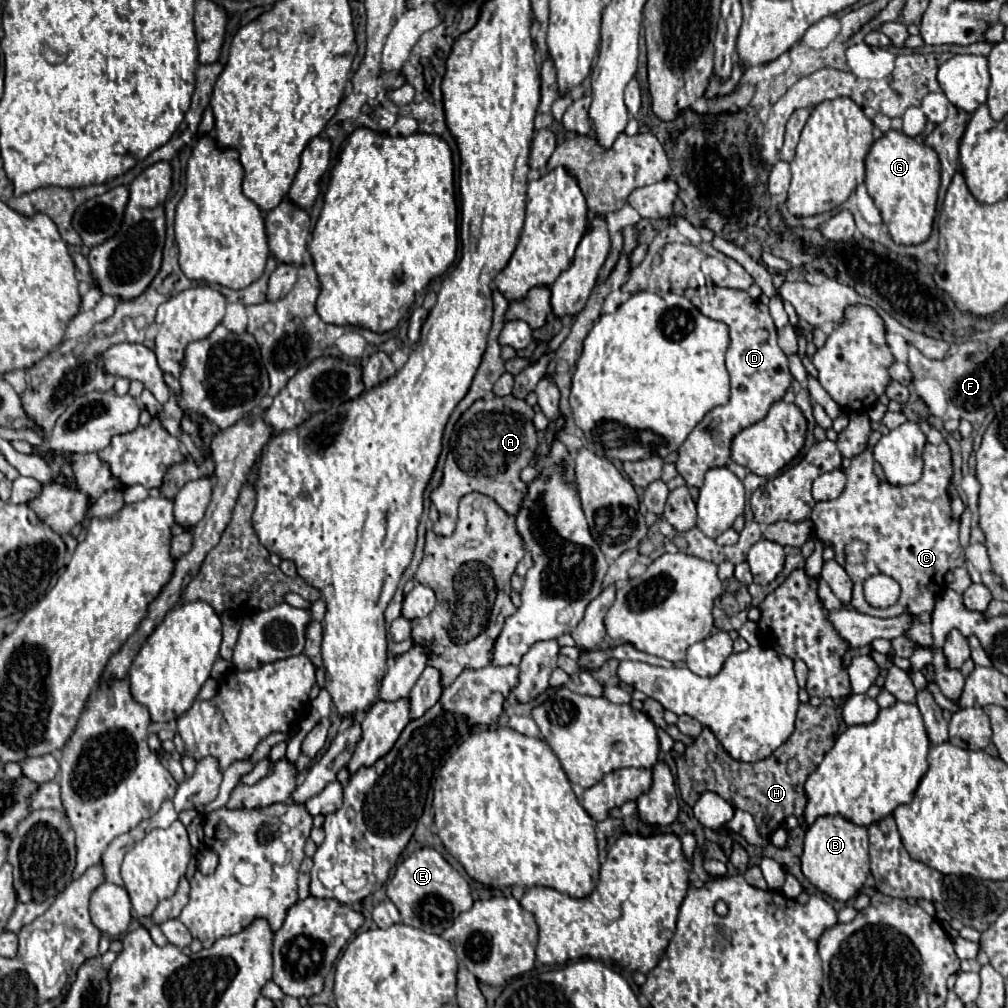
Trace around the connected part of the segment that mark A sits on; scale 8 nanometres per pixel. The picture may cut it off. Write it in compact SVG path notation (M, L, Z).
M514 395L480 399L466 409L454 425L456 441L450 447L444 463L444 477L440 485L430 493L430 501L436 505L440 519L434 523L438 535L450 535L456 527L458 501L462 495L478 491L492 495L494 501L510 515L516 515L524 493L528 493L526 483L520 479L520 471L532 461L538 447L538 435L534 429L532 407Z

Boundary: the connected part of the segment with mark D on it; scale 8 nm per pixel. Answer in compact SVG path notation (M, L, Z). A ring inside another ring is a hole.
M702 287L696 289L690 301L706 317L724 321L730 327L730 349L726 353L726 369L732 381L732 397L726 405L708 411L706 417L696 425L696 429L678 449L678 473L684 477L686 485L700 489L708 469L724 467L730 461L730 445L732 439L740 433L740 429L746 429L756 421L764 419L770 405L784 397L794 377L788 369L788 357L776 343L776 327L768 309L764 305L758 305L758 301L750 299L746 291Z

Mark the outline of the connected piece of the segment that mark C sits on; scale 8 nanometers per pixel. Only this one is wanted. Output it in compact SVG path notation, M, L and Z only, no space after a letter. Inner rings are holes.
M926 443L924 453L924 473L918 483L896 487L890 483L880 483L872 471L874 457L864 451L856 455L846 469L846 487L838 499L816 503L812 509L812 523L816 535L824 541L824 545L834 545L836 561L842 565L842 543L850 543L852 539L860 539L868 543L866 561L864 563L846 563L844 569L854 583L852 605L858 613L874 615L874 617L896 617L904 611L910 611L916 621L906 633L920 647L932 645L930 619L934 611L936 593L944 589L944 575L950 569L964 565L964 549L958 541L958 521L950 517L950 497L948 483L952 479L952 463L950 463L950 447L948 443L930 445ZM884 573L900 583L902 595L888 609L874 609L866 603L862 585L874 575Z

